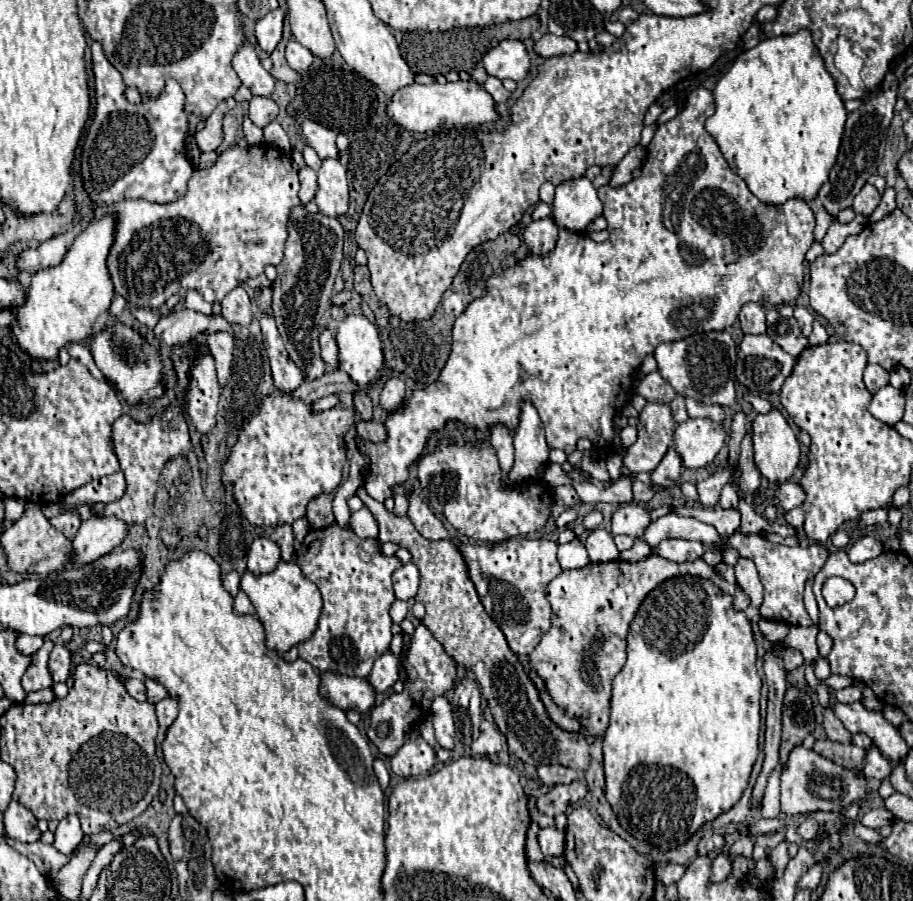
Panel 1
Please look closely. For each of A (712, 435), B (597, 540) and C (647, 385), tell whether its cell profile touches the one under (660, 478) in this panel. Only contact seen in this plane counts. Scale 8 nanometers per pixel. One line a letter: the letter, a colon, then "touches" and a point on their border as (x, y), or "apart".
A: touches (679, 457)
B: apart
C: apart

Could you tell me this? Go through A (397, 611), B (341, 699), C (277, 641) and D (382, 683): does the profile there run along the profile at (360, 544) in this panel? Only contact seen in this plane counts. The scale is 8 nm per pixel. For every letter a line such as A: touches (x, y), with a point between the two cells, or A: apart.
A: touches (389, 612)
B: touches (343, 673)
C: touches (320, 594)
D: touches (374, 662)

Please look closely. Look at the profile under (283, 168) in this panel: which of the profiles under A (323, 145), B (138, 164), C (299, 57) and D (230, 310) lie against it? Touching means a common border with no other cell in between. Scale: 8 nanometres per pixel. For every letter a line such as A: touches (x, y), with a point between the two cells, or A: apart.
A: apart
B: touches (148, 199)
C: apart
D: touches (229, 291)

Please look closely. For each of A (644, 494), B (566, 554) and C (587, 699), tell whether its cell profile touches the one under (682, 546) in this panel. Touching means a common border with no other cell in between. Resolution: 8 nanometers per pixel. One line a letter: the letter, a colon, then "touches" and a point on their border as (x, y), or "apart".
A: apart
B: apart
C: touches (674, 561)

